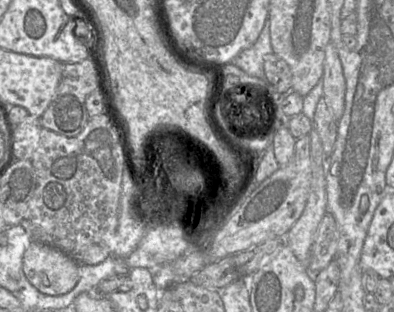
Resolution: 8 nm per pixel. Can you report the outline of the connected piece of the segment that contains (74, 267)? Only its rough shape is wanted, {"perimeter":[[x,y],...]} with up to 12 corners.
{"perimeter":[[31,242],[23,272],[41,293],[69,293],[79,263],[53,246]]}

